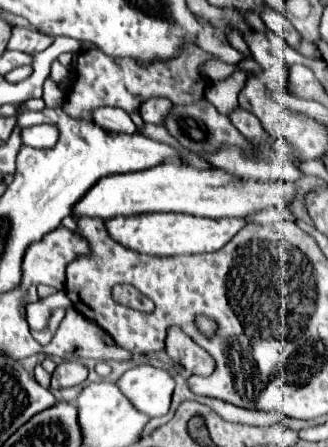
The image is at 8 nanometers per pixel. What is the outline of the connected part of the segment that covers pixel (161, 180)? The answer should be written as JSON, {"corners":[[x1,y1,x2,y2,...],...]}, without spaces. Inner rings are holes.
{"corners":[[165,162,147,170,129,174,111,174,101,178,87,194,75,202,73,218,115,218,115,216,139,216,149,212,181,212,203,218,245,216,263,208,291,202,295,192,293,182,245,182,227,174,225,170,197,170,189,164]]}

